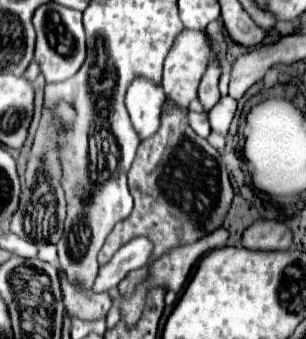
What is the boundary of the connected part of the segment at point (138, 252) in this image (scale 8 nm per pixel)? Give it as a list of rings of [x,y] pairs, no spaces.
[[[134,238],[132,242],[124,244],[108,264],[100,266],[100,272],[94,280],[92,290],[94,292],[108,292],[110,288],[116,288],[118,282],[130,270],[146,266],[146,262],[150,258],[150,250],[152,250],[152,244],[148,242],[148,238]]]

